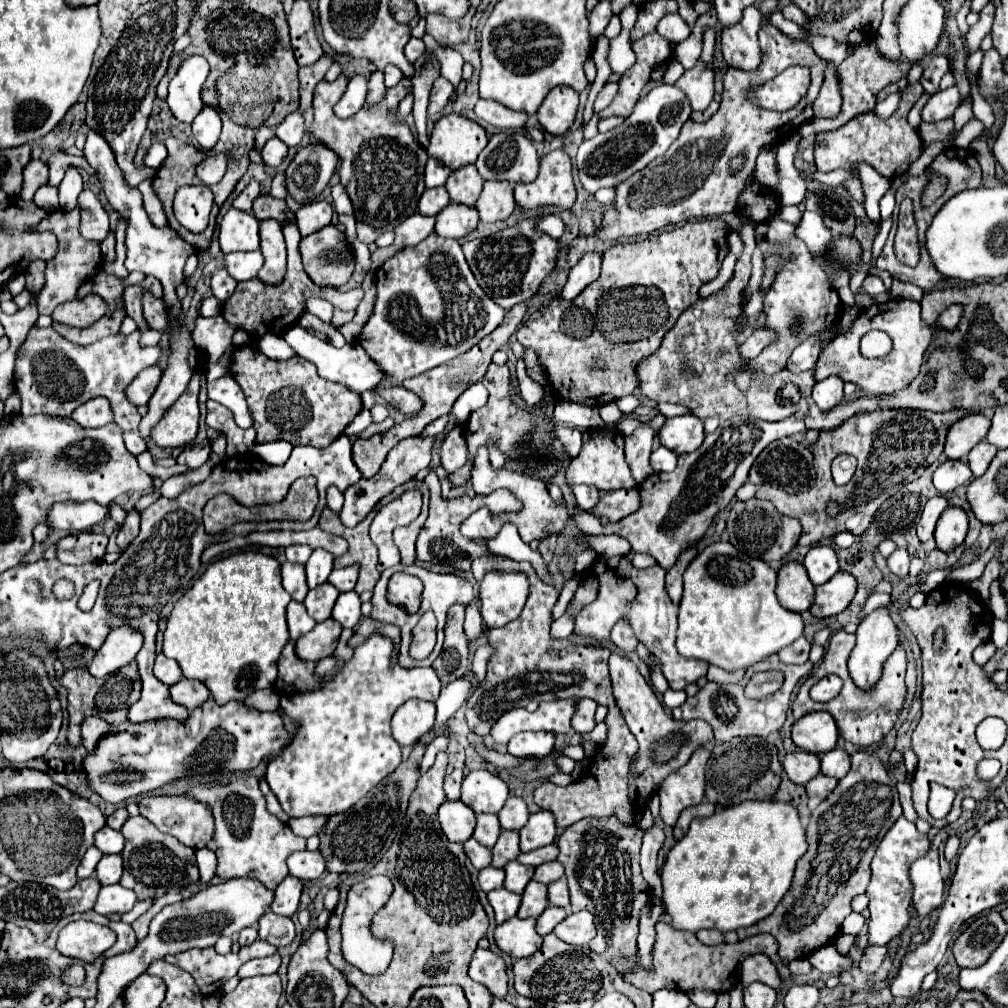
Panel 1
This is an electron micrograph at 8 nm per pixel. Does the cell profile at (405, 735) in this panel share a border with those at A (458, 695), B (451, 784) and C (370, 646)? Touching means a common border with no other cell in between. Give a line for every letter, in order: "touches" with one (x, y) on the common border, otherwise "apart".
A: touches (435, 716)
B: apart
C: touches (396, 710)

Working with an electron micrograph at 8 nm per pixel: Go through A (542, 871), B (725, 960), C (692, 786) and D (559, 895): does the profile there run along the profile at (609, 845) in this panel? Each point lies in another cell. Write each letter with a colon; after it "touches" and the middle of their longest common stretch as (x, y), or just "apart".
A: touches (562, 865)
B: touches (632, 972)
C: apart
D: touches (569, 891)

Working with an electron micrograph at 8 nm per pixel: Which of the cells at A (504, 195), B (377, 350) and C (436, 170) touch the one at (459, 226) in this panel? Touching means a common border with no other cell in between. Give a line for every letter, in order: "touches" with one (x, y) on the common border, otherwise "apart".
A: touches (478, 213)
B: touches (444, 236)
C: apart

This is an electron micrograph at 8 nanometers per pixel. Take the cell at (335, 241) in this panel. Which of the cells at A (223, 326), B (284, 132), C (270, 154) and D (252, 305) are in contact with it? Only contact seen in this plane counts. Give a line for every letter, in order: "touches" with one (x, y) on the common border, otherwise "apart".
A: apart
B: apart
C: apart
D: touches (306, 271)

